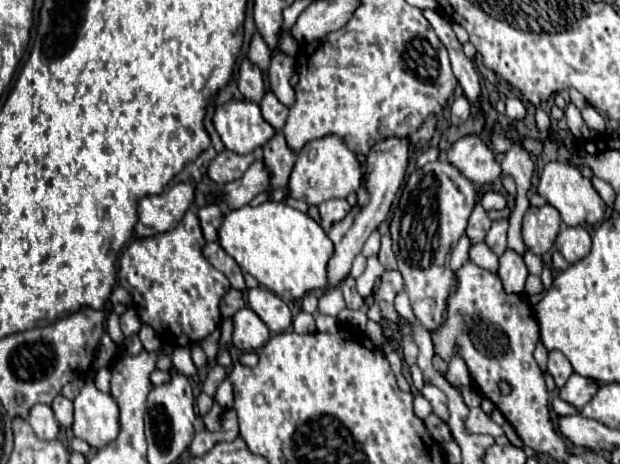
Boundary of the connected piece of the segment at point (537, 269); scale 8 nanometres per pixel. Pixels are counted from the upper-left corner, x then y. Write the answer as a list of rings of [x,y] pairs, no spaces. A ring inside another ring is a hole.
[[[527,247],[523,256],[529,274],[540,276],[543,270],[543,262],[540,256],[532,253]]]

